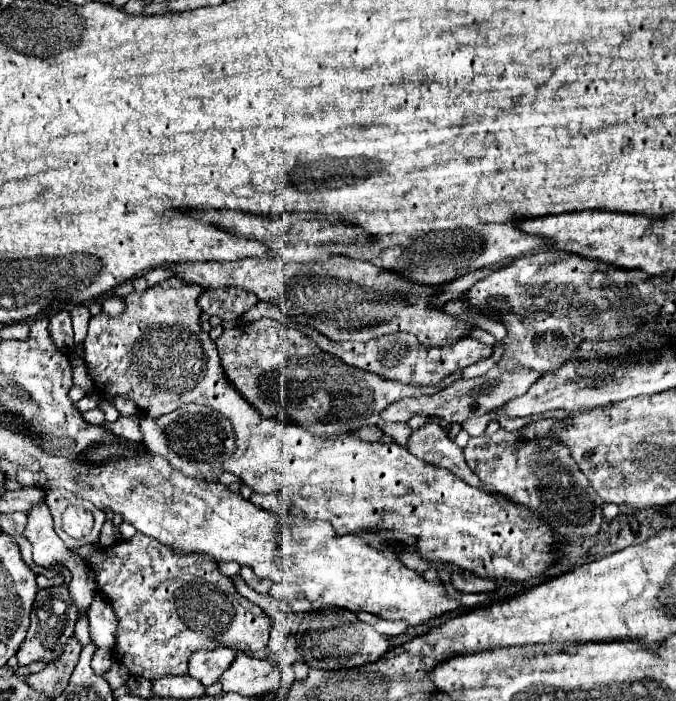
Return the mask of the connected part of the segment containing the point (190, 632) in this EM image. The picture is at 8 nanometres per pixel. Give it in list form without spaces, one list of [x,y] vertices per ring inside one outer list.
[[[141,532],[113,546],[95,546],[95,552],[93,546],[81,546],[73,552],[91,566],[97,588],[113,604],[119,618],[117,656],[133,676],[153,682],[169,674],[187,674],[189,656],[197,650],[229,646],[257,652],[269,644],[269,616],[247,610],[233,580],[223,576],[209,556],[177,556],[167,544],[157,544]]]

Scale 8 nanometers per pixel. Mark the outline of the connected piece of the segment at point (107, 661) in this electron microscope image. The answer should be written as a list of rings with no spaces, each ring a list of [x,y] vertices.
[[[99,648],[99,650],[95,652],[95,656],[93,656],[91,668],[93,668],[93,672],[95,672],[97,676],[105,676],[105,674],[109,672],[111,664],[113,664],[113,654],[111,654],[111,650]]]

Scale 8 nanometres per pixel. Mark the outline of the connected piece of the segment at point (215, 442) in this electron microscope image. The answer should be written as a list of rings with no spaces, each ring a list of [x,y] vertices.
[[[185,404],[159,418],[151,418],[145,416],[145,412],[139,412],[139,428],[143,434],[143,444],[149,452],[167,458],[169,464],[183,472],[185,476],[209,482],[219,480],[223,472],[223,462],[229,460],[229,456],[233,456],[237,448],[235,432],[229,420],[209,406]]]

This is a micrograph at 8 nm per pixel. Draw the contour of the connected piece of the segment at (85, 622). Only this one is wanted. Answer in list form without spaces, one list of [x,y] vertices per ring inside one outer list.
[[[83,612],[83,616],[79,616],[77,628],[75,628],[75,636],[79,638],[79,642],[83,646],[91,642],[91,638],[89,638],[89,616],[87,616],[87,612]]]

